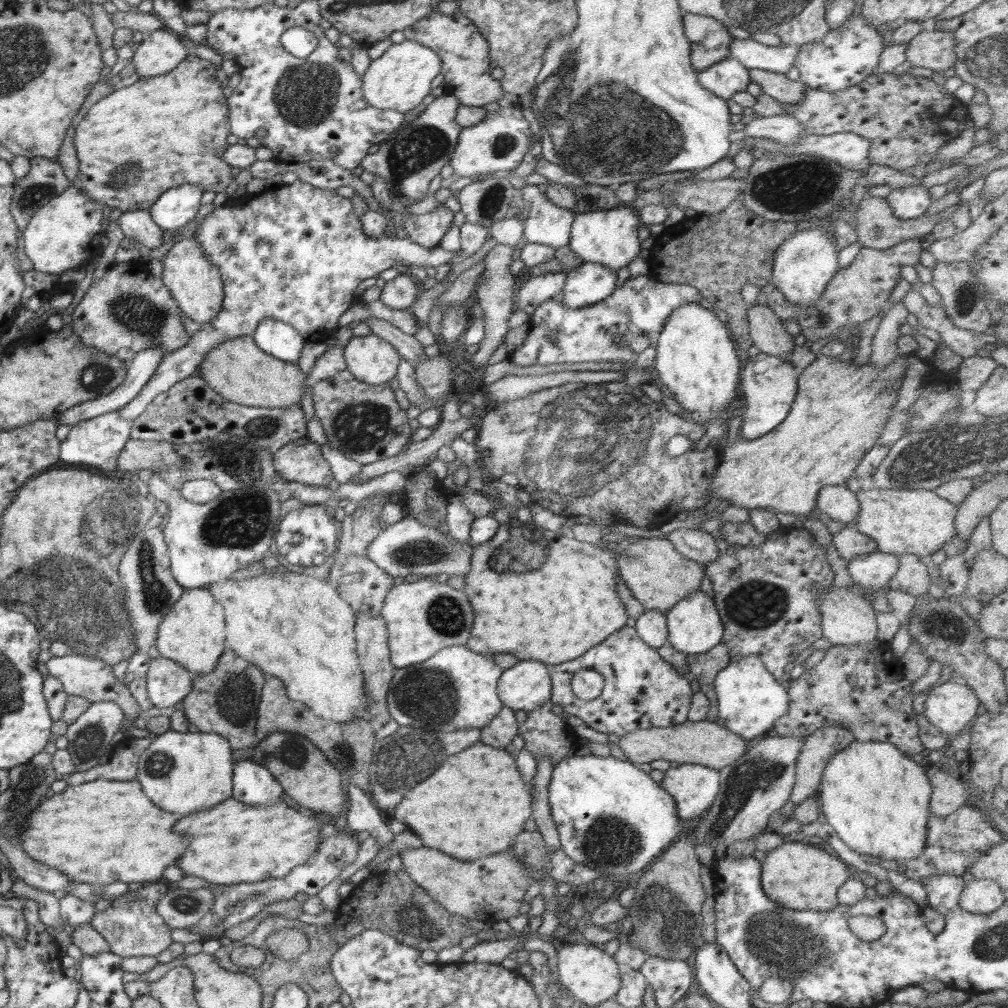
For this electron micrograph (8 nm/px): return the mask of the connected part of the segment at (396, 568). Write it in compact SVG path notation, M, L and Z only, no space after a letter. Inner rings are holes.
M404 517L404 520L388 525L370 542L366 557L390 576L416 574L426 578L427 575L437 574L444 579L449 576L464 578L472 566L472 552L474 545L471 542L458 543L458 539L450 537L450 533L444 534L439 528L422 525L413 517Z

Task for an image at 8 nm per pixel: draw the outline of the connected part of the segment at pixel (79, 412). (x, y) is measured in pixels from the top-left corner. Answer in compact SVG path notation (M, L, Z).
M148 347L137 352L131 361L127 362L127 375L112 392L100 395L95 399L88 399L76 406L65 410L56 418L57 426L60 424L75 425L81 420L88 420L107 412L114 412L126 406L148 384L150 377L156 372L164 350L160 347Z

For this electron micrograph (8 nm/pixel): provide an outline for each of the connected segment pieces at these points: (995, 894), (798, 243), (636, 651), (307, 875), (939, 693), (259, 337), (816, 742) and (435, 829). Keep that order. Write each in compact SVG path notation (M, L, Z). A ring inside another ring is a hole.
M973 879L963 887L959 905L974 914L994 912L1005 901L1003 890L992 879Z
M808 227L787 238L773 256L772 284L789 300L789 303L805 309L815 305L830 279L840 268L839 247L830 235L820 227Z
M625 625L600 644L593 646L583 656L566 663L548 666L552 683L551 701L560 704L563 712L574 714L585 724L619 737L638 729L652 727L673 727L687 720L687 714L694 692L688 677L678 672L674 666L664 661L657 650L650 648L637 633L635 627ZM580 668L597 670L606 679L606 684L598 698L579 699L571 689L574 673Z
M338 830L337 835L323 836L317 851L308 859L308 862L294 867L284 878L266 879L257 883L224 885L224 890L212 890L214 900L211 911L206 917L199 920L197 926L192 925L187 929L190 932L198 932L202 936L212 938L225 933L229 928L240 924L244 920L254 918L266 904L272 904L279 900L290 900L298 892L303 892L307 896L317 895L324 886L328 886L334 878L338 878L342 869L356 860L359 847L355 832L346 833Z
M962 680L932 687L924 706L925 717L951 738L968 730L973 718L982 711L975 692Z
M260 320L252 335L255 343L266 354L289 363L297 362L305 343L296 329L280 320Z
M826 723L803 739L803 747L796 759L795 785L791 795L794 805L817 796L826 763L854 740L851 730L838 723Z
M480 740L472 744L472 746L468 746L468 748L465 748L462 752L448 756L448 758L442 762L442 766L436 770L434 776L426 778L424 782L420 782L418 786L414 786L412 790L406 792L402 798L402 802L398 803L394 809L394 818L406 824L408 830L416 836L419 836L420 840L422 840L422 844L424 844L426 848L436 848L436 850L446 852L446 854L450 854L450 856L454 856L454 858L458 860L474 861L489 854L506 851L516 840L516 836L524 831L524 824L526 824L526 820L528 820L532 814L531 794L526 789L527 784L523 781L522 776L520 776L520 771L516 768L515 758L511 753L506 751L506 749L494 748L489 744L484 744Z

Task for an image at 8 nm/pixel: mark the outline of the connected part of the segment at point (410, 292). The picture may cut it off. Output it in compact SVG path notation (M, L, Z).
M401 270L381 288L380 300L390 309L408 310L420 294L419 283L407 271Z

